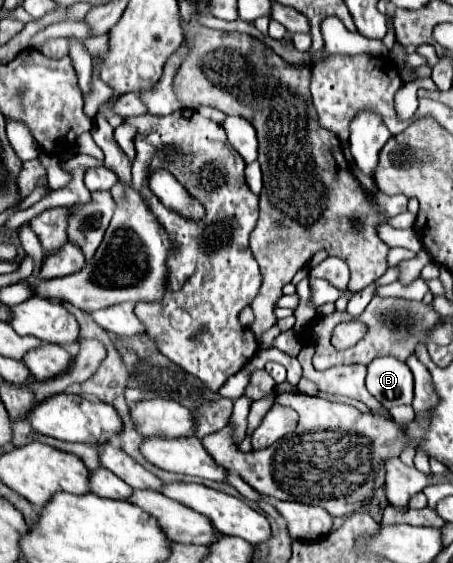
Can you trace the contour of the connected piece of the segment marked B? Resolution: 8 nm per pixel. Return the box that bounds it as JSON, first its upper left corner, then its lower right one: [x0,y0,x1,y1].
[366,356,414,408]

